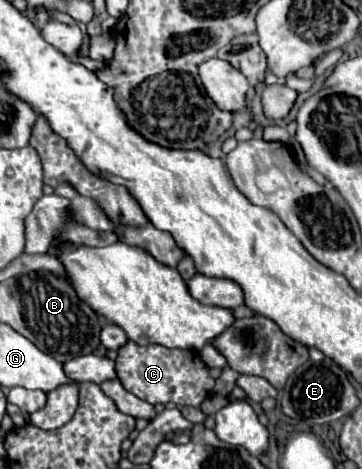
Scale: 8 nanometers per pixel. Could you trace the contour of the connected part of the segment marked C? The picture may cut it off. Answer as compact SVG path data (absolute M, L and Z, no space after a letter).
M128 341L122 349L118 349L116 373L120 383L134 393L136 397L152 403L152 405L192 405L200 407L204 399L208 399L214 391L214 379L210 377L208 365L202 361L200 353L188 349L168 349L164 345L138 345Z

